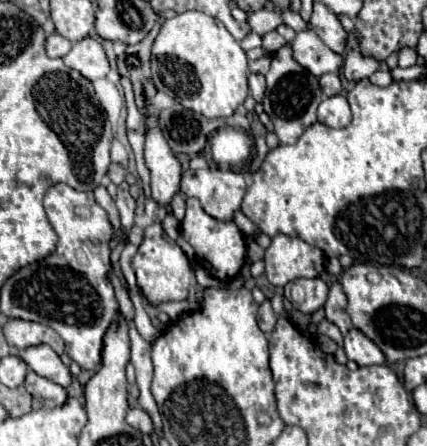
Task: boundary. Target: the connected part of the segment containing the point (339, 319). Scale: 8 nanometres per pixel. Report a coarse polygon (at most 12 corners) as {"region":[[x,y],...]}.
{"region":[[335,281],[325,303],[327,321],[343,335],[351,329],[347,297]]}

